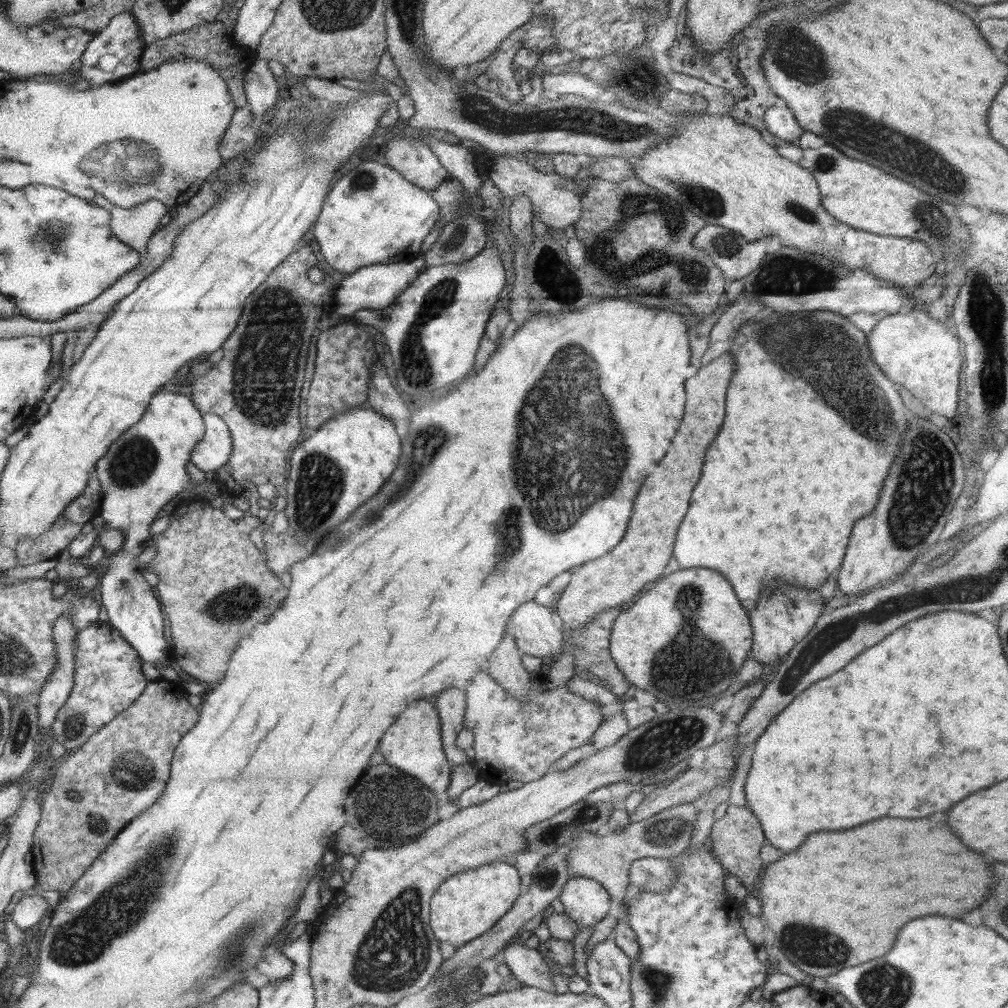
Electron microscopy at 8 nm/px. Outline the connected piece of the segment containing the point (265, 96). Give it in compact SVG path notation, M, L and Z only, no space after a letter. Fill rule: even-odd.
M256 56L244 75L244 92L248 98L248 108L256 121L260 121L266 110L280 99L278 83L270 73L267 63L267 60Z

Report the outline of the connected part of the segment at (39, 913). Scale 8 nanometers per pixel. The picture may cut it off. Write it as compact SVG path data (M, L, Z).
M18 896L9 909L8 917L22 931L29 931L31 926L42 921L44 915L50 915L50 905L45 900L34 899L35 896Z

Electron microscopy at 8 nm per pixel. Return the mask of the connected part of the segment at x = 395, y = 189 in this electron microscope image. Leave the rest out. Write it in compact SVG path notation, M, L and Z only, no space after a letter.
M370 158L345 172L346 174L336 180L334 187L329 190L314 224L314 238L320 244L324 260L332 268L352 274L368 264L398 262L398 258L402 260L414 242L422 243L435 226L440 208L432 192L412 184L400 171L396 171L381 160Z

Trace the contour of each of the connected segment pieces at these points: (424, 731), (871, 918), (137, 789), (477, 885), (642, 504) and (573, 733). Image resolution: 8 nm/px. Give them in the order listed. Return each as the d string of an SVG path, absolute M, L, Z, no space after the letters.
M426 700L412 702L396 722L384 732L378 744L378 752L382 752L384 760L395 766L404 774L422 782L434 794L448 792L451 765L447 762L441 742L441 724L438 722L436 708Z
M880 818L844 832L808 834L798 850L765 865L756 889L762 906L761 918L772 930L783 954L802 972L826 978L843 968L886 954L894 942L896 930L912 918L928 914L956 918L980 906L988 884L990 872L982 858L960 846L946 822L928 828L924 820Z
M158 679L156 681L150 681L142 694L130 705L126 710L116 715L112 722L108 722L106 726L102 727L102 730L96 731L92 736L88 737L87 742L76 751L67 753L59 763L52 767L51 777L49 778L49 786L43 795L43 802L41 806L41 818L32 833L32 856L33 856L33 868L34 874L36 874L37 887L40 891L54 891L61 895L66 894L72 889L72 886L83 876L84 871L90 864L98 858L98 855L105 849L105 847L114 840L114 836L132 820L136 818L138 814L142 814L144 810L148 810L158 798L160 794L164 792L166 788L166 782L170 778L170 762L174 758L175 748L181 743L182 737L188 733L190 729L196 724L199 719L199 714L196 711L196 707L190 705L188 702L189 693L180 686L180 683L174 681L167 681L166 679Z
M498 859L446 878L430 902L430 926L439 942L459 947L492 928L523 891L519 872L514 864Z
M727 351L700 367L694 376L686 378L684 418L670 440L670 464L674 466L666 466L666 454L664 466L658 464L656 470L644 478L632 504L632 516L622 542L606 556L584 562L576 572L570 573L570 583L558 598L554 612L556 619L559 619L559 627L564 624L566 630L582 630L598 614L622 606L632 596L639 594L648 582L657 581L663 576L666 564L673 556L674 536L677 536L678 526L688 510L692 488L700 478L704 452L724 420L724 396L732 374L734 358Z
M486 670L476 673L468 683L468 692L466 692L468 706L466 706L462 726L474 734L473 748L476 756L471 763L479 771L481 779L498 787L504 788L509 781L528 783L539 780L548 773L550 766L557 760L564 756L572 757L576 749L591 744L590 738L605 720L606 709L598 703L570 692L568 683L550 689L546 686L546 677L542 677L541 674L537 677L537 674L533 674L528 681L528 686L530 686L528 699L516 699Z

